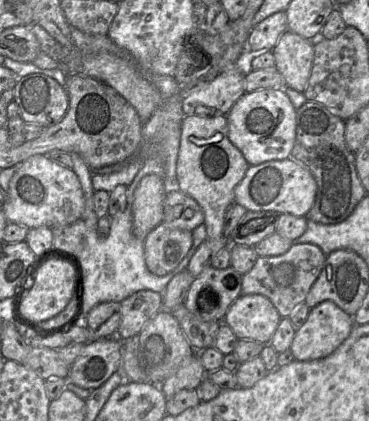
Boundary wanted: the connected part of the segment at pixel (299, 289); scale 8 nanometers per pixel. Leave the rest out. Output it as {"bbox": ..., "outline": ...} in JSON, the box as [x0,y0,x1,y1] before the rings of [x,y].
{"bbox":[241,242,326,317],"outline":[[[294,242],[284,254],[272,257],[258,257],[254,266],[243,275],[241,294],[260,294],[267,297],[280,316],[290,317],[292,313],[305,302],[306,296],[318,278],[326,255],[316,245]]]}

